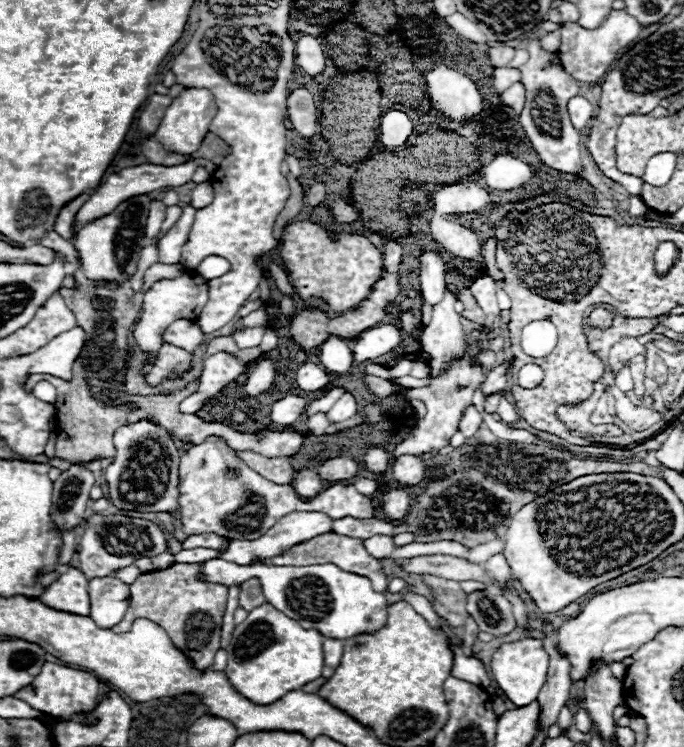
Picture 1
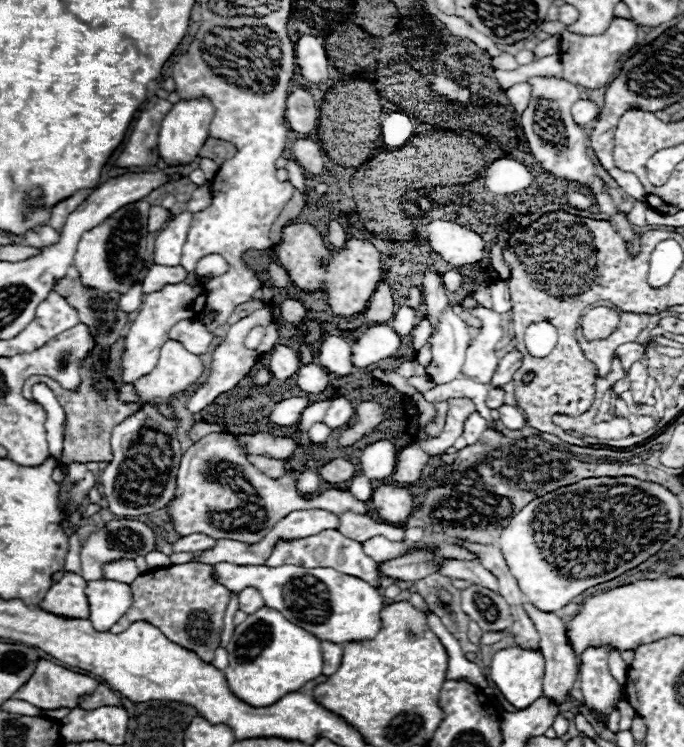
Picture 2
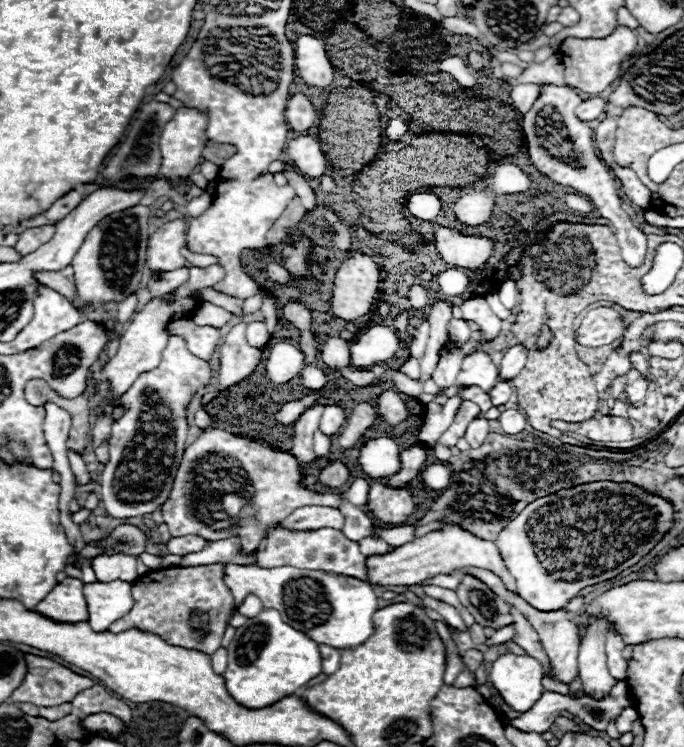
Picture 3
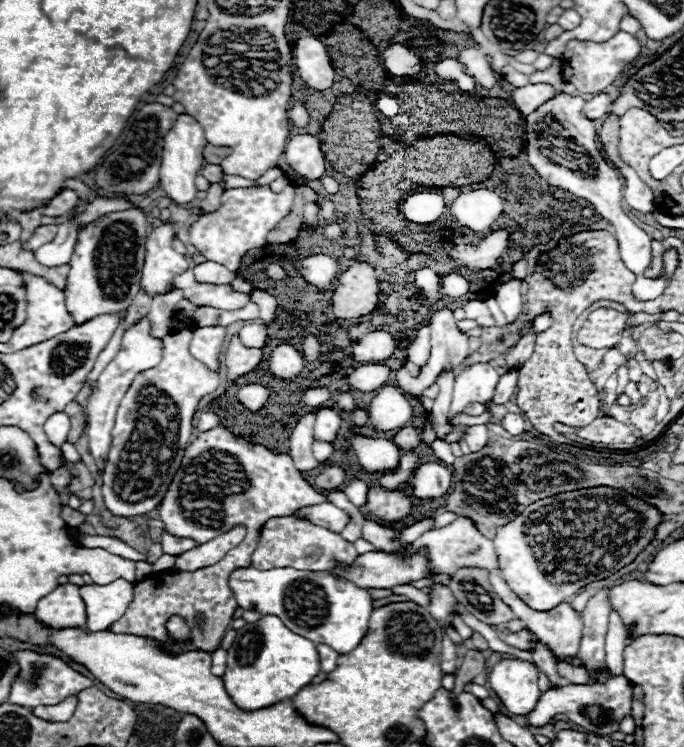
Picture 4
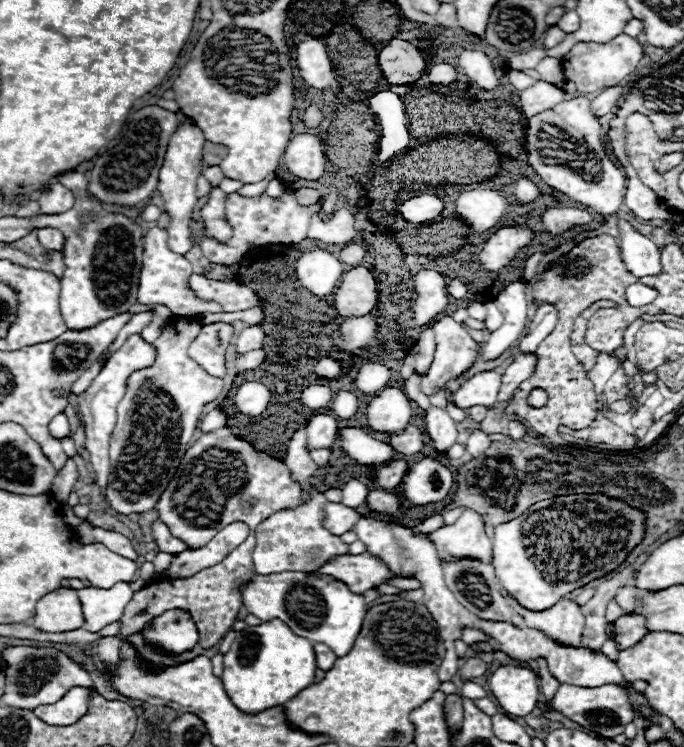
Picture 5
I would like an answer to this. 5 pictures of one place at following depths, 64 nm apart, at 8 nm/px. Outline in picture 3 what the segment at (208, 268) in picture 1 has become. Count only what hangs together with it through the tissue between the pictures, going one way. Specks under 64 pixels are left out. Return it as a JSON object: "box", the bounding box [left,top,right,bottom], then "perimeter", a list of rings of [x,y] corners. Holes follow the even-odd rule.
{"box":[184,253,219,267],"perimeter":[[[191,253],[188,254],[188,256],[184,256],[189,262],[192,263],[193,266],[196,267],[207,267],[213,264],[219,264],[219,261],[216,257],[212,255],[201,255],[201,254],[194,254]]]}

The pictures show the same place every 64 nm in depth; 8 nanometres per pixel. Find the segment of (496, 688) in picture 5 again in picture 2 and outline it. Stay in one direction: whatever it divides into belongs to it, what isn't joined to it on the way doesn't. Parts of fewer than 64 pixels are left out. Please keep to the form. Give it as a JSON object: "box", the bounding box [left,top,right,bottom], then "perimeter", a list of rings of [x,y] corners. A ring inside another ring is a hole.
{"box":[490,646,546,710],"perimeter":[[[510,646],[494,654],[490,662],[490,680],[500,688],[500,692],[512,706],[522,710],[542,696],[544,668],[546,668],[546,660],[540,650],[524,650],[520,646]]]}

